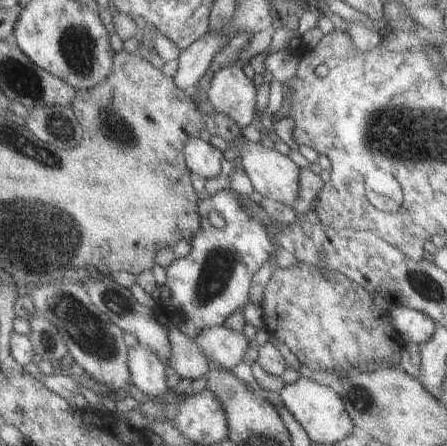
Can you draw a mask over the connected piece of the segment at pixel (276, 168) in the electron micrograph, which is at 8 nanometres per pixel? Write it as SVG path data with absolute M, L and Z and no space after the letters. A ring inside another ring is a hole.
M248 140L244 141L240 147L236 147L234 152L238 152L237 160L242 165L243 172L249 181L251 181L253 191L259 193L262 197L289 206L297 199L297 183L300 169L289 157L281 155L276 150L265 148L260 142L253 143Z

